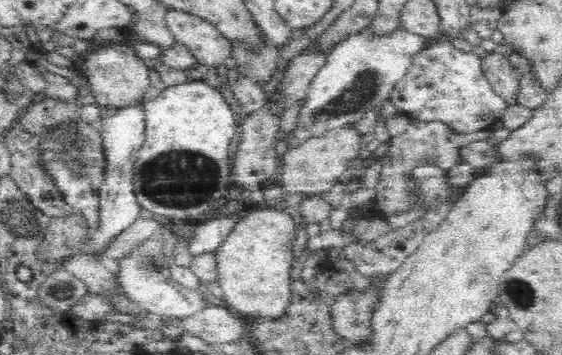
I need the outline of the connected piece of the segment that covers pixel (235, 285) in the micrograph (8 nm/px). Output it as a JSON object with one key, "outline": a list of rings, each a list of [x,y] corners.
{"outline":[[[261,205],[250,206],[240,212],[240,218],[233,224],[229,236],[214,252],[218,272],[218,283],[223,291],[223,299],[228,308],[241,317],[254,316],[259,320],[275,320],[279,318],[291,299],[292,279],[289,276],[294,261],[291,250],[295,242],[296,223],[293,217],[284,211]]]}

